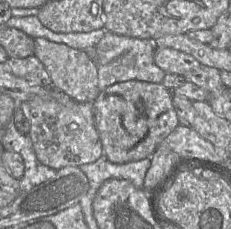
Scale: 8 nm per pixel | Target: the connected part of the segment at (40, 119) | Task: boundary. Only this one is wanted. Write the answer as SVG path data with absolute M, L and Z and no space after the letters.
M32 99L18 103L29 119L29 136L37 159L42 164L59 170L67 166L81 166L95 162L103 155L102 144L94 123L92 104L74 100L60 103L56 100Z

